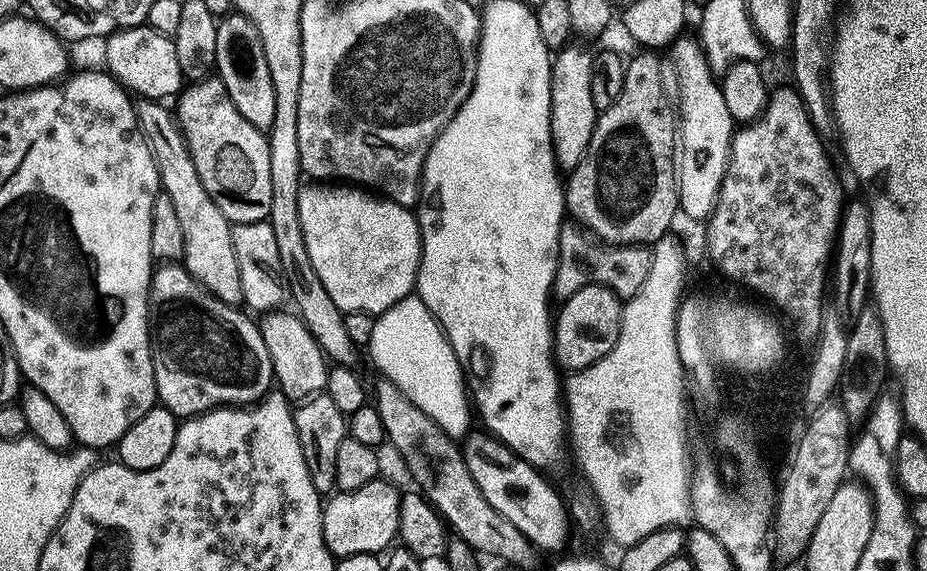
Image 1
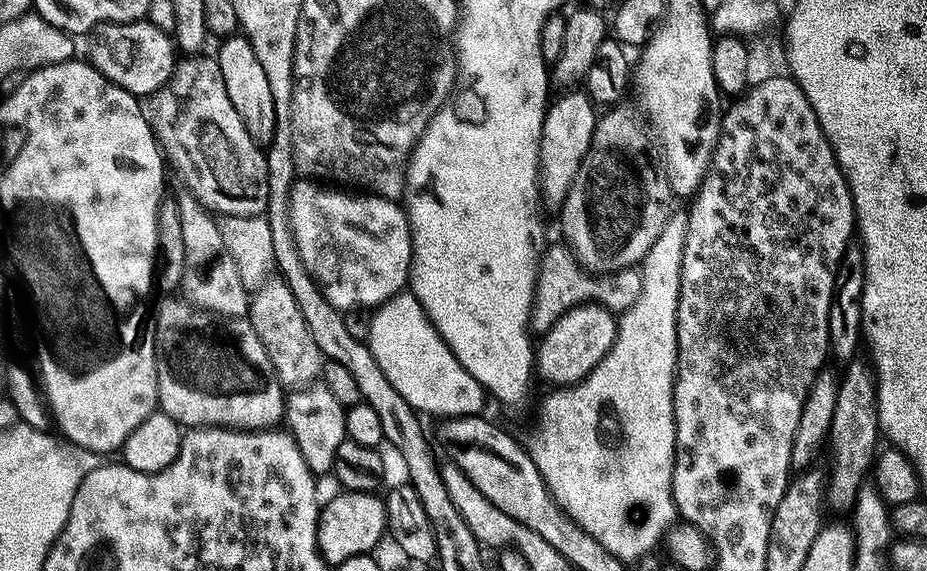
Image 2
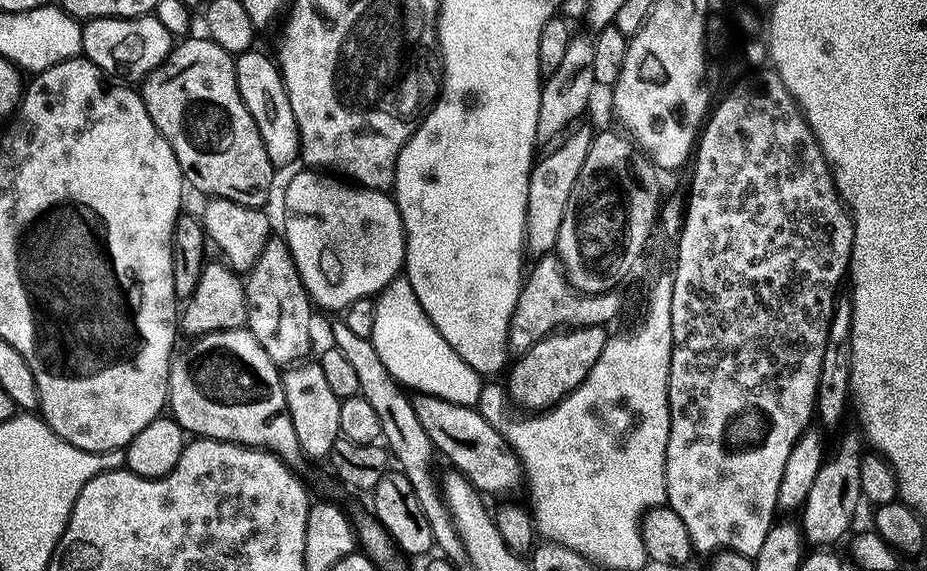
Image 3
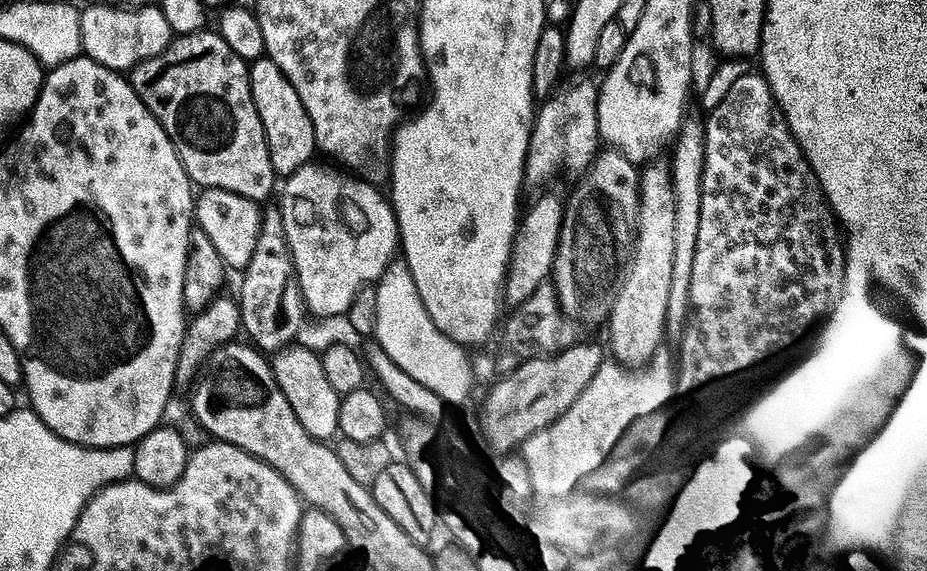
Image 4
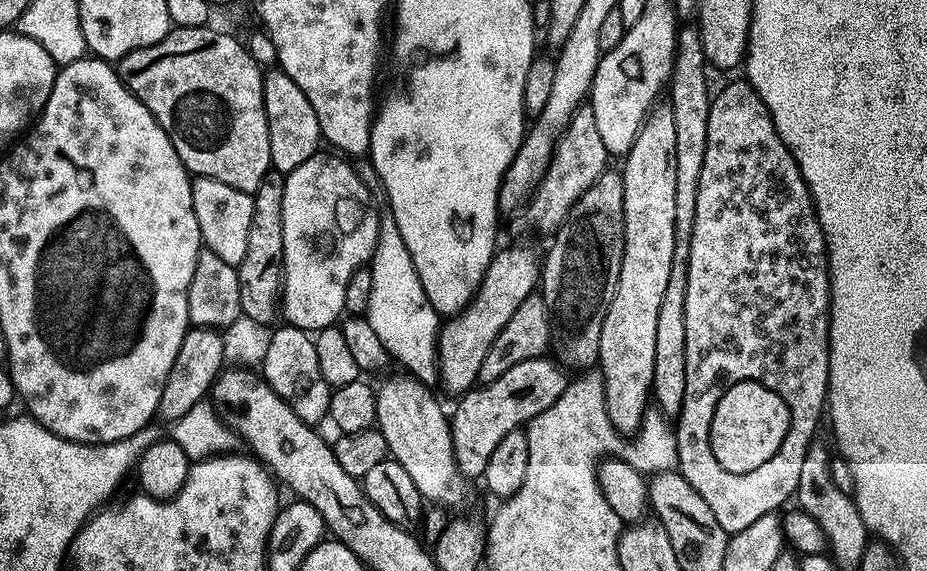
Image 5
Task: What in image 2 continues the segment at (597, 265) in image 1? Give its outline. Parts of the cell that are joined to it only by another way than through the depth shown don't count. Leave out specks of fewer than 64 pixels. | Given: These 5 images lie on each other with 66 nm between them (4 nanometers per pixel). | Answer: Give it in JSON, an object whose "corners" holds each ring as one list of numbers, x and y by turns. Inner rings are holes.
{"corners":[[559,242,552,249,545,251,540,264,540,281,536,284,536,301,532,307,531,331,543,334,553,328,570,310,580,308,584,304,600,304,614,314,623,314,638,302,642,295,643,271,628,268,624,272,616,272,613,276,593,276,578,262,567,243]]}

